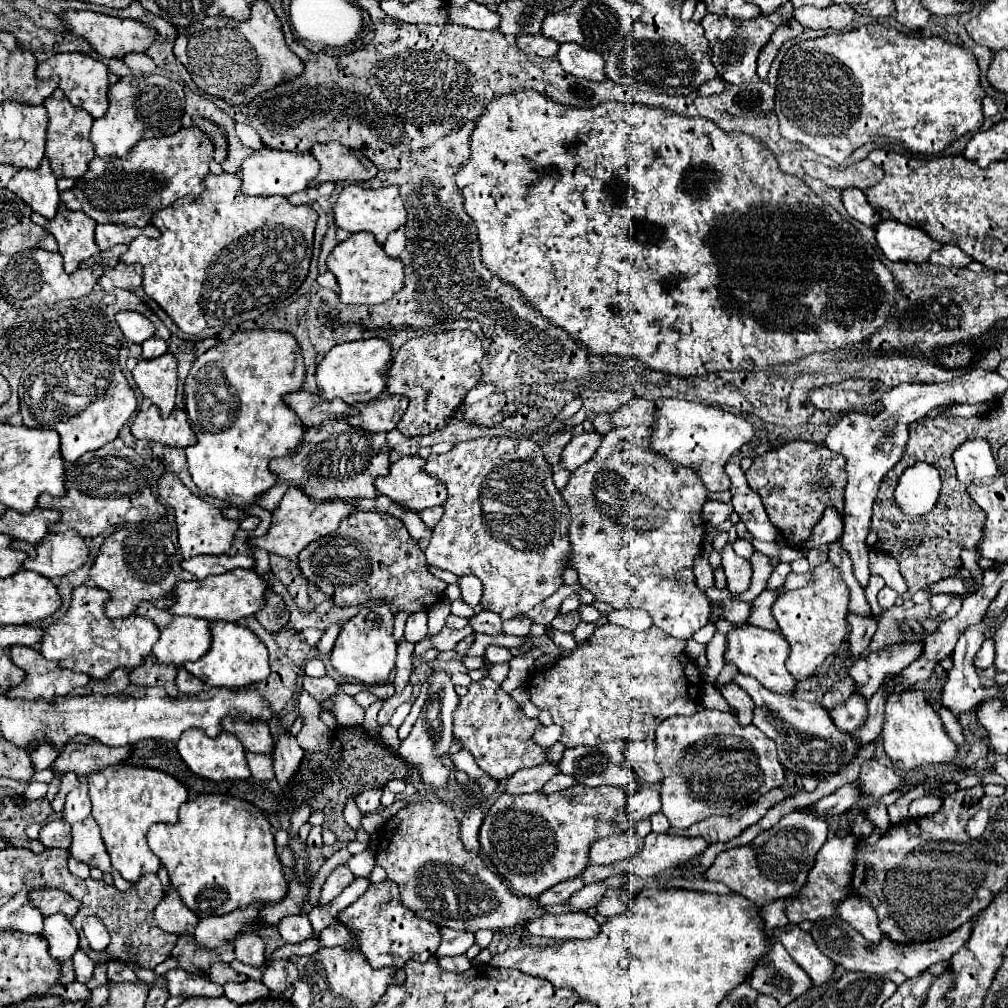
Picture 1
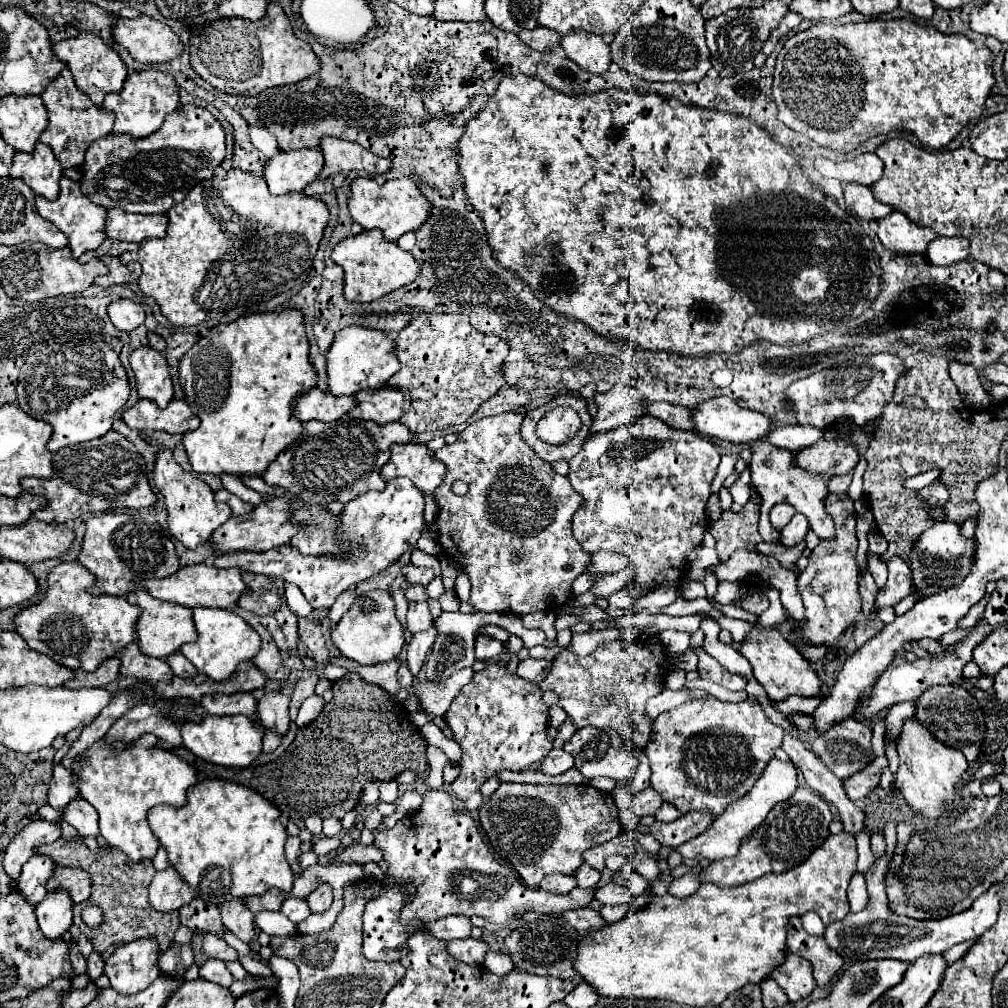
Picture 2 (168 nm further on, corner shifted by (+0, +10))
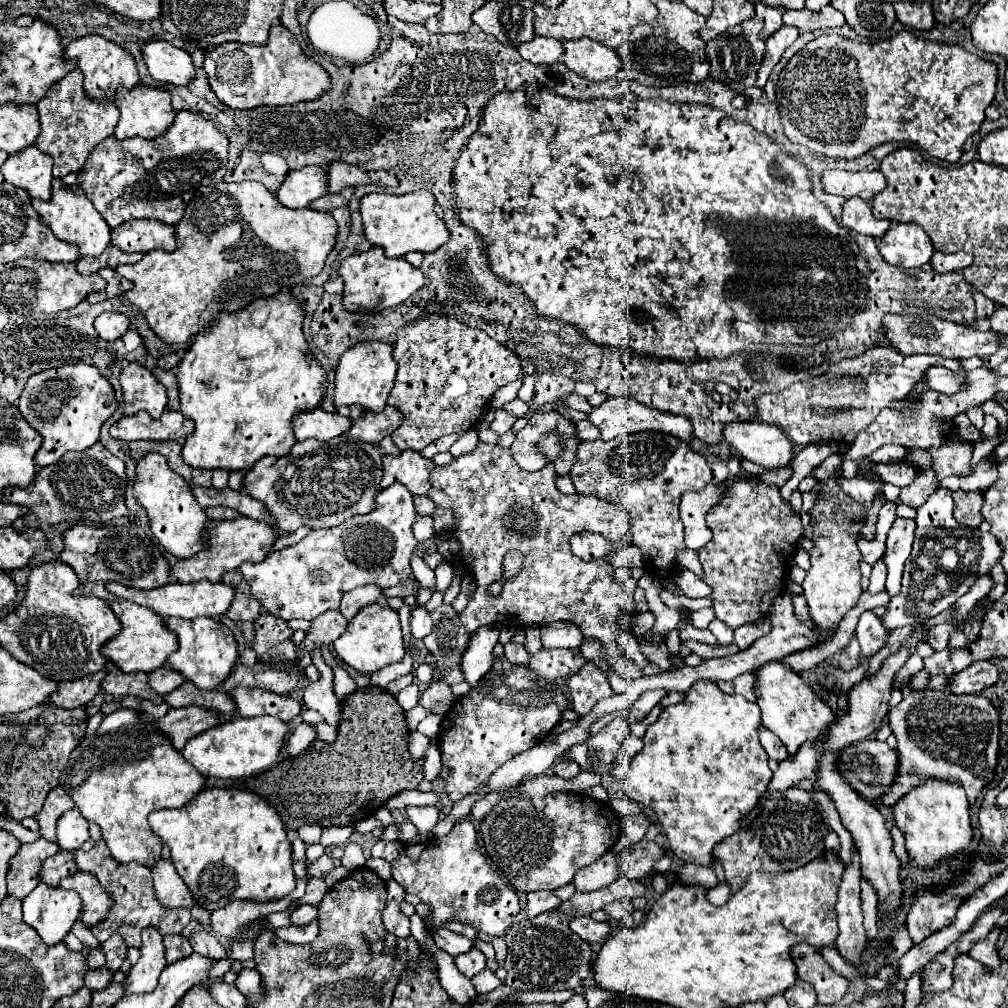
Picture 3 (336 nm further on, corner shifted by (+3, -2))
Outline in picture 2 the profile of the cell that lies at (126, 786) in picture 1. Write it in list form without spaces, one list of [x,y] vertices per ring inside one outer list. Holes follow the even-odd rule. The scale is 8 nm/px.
[[[143,734],[141,740],[119,750],[99,740],[99,744],[93,744],[87,754],[81,754],[71,768],[81,798],[85,798],[99,814],[101,836],[111,846],[125,852],[133,862],[153,858],[159,848],[159,840],[149,828],[147,812],[155,804],[183,806],[187,788],[197,782],[197,772],[171,750],[159,748],[157,742],[159,738],[155,734]]]

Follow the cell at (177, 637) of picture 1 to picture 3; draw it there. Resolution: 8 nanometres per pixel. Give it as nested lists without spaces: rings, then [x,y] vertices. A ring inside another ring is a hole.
[[[116,600],[110,604],[110,608],[120,618],[122,632],[104,644],[102,654],[124,672],[152,672],[164,666],[166,658],[178,650],[178,636],[174,636],[174,632],[166,628],[166,620],[156,612],[150,612],[150,608],[128,600]]]

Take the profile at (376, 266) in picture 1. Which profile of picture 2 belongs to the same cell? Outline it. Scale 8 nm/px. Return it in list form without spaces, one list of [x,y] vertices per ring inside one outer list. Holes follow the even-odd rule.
[[[365,230],[353,238],[339,242],[331,254],[331,260],[345,270],[345,298],[353,302],[373,302],[397,288],[407,286],[419,276],[421,266],[417,260],[401,250],[395,242],[379,238],[379,230]]]

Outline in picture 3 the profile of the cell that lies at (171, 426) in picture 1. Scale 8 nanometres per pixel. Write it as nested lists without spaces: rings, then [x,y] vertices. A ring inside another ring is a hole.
[[[164,410],[158,420],[148,412],[122,416],[110,426],[110,434],[118,440],[180,440],[190,436],[192,430],[194,422],[172,410]]]

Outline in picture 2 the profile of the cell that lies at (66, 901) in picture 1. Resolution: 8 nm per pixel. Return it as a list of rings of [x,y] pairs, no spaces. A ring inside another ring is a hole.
[[[57,866],[57,872],[49,880],[49,890],[53,888],[67,888],[71,892],[71,900],[81,904],[91,896],[91,876],[81,868]]]

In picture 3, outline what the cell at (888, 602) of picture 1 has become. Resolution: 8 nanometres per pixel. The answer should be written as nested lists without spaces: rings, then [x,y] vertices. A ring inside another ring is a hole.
[[[880,560],[880,562],[876,562],[876,564],[872,566],[868,590],[872,590],[874,594],[876,594],[876,592],[882,592],[882,590],[884,590],[884,582],[886,582],[886,566],[884,566],[882,560]]]

